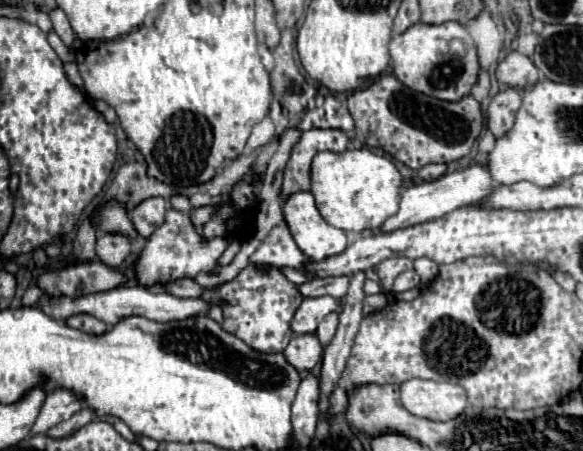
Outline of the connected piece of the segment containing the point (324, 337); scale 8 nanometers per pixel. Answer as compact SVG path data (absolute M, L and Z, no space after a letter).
M330 312L330 314L322 320L322 324L318 326L316 336L318 336L318 340L320 340L324 346L334 338L336 326L338 326L338 314L336 314L336 312Z

